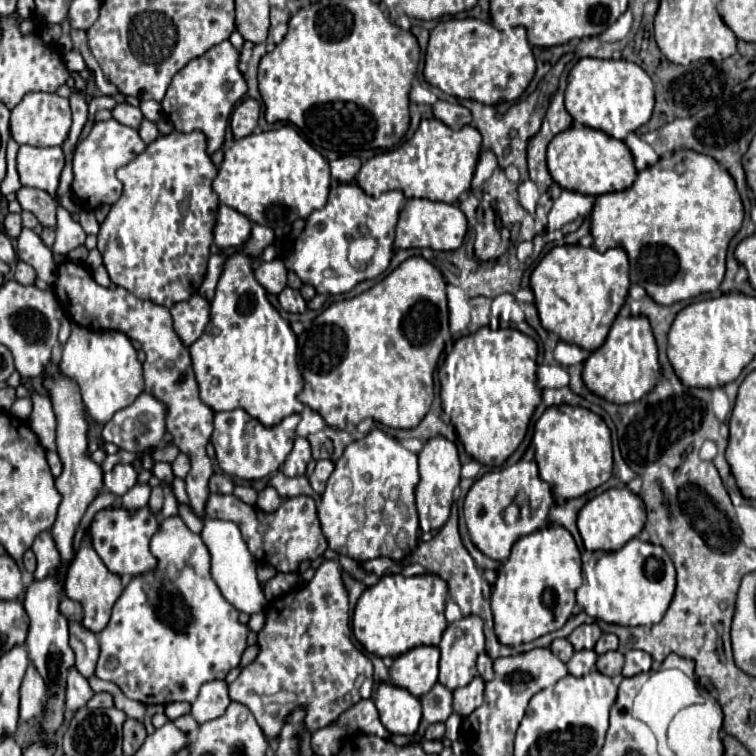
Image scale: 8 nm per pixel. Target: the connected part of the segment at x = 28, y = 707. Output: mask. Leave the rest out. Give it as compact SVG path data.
M30 663L20 687L20 719L28 721L42 711L44 705L44 681L36 667Z

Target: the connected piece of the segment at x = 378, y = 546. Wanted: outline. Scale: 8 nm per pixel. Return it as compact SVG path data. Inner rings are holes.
M372 429L364 439L352 441L328 479L318 505L328 547L356 561L390 557L402 561L414 551L418 539L418 513L414 505L414 485L418 483L418 455L408 451L398 439L380 429Z

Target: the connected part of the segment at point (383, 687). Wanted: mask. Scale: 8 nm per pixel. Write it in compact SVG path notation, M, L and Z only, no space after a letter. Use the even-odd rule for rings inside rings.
M380 683L374 697L382 725L394 735L412 735L420 723L420 699L394 683Z

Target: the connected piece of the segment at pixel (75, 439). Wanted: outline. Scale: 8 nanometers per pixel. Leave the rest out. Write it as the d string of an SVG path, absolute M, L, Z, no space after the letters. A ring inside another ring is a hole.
M58 375L56 379L44 379L44 385L50 393L50 399L52 399L52 407L54 407L54 413L56 413L56 419L58 419L58 427L56 427L56 445L58 445L58 455L64 463L64 471L62 475L56 479L56 487L62 495L62 503L60 503L60 509L58 509L58 519L52 527L52 535L54 535L54 541L58 545L58 551L62 555L62 563L68 563L72 557L74 557L74 551L72 551L72 537L74 537L74 531L86 511L86 507L92 503L92 499L100 493L100 489L104 487L102 483L102 469L100 465L96 465L86 447L88 447L88 423L84 419L84 405L80 401L80 393L78 393L78 385L64 377L64 375Z

